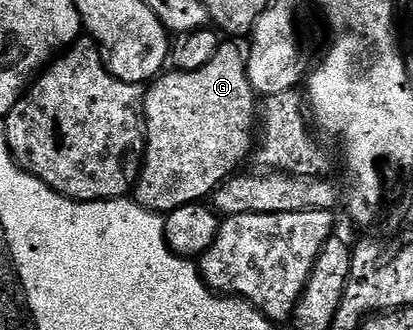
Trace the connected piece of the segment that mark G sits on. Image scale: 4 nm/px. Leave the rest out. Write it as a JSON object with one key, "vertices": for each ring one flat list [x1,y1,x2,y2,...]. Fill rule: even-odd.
{"vertices":[[226,39,221,42,216,51,216,55,212,57,211,62,207,63,205,67,200,67,200,71,188,71,183,73,181,71,166,71,161,74,145,90,144,93,144,146,146,145,146,166,142,169,142,174,139,175,138,181,136,177,136,184,132,189,133,200,138,204,143,205,145,209,150,209,153,213,167,214,171,213,176,207,184,207,185,205,196,205,205,202,207,198,213,194,214,190,222,184,228,177,235,176,238,164,245,159,246,156,251,156,252,146,255,144,256,137,256,105,254,109,254,100,256,94,253,87,250,86,248,79,248,71,246,70,246,59,248,56,247,50,242,49,237,45,237,40]]}

